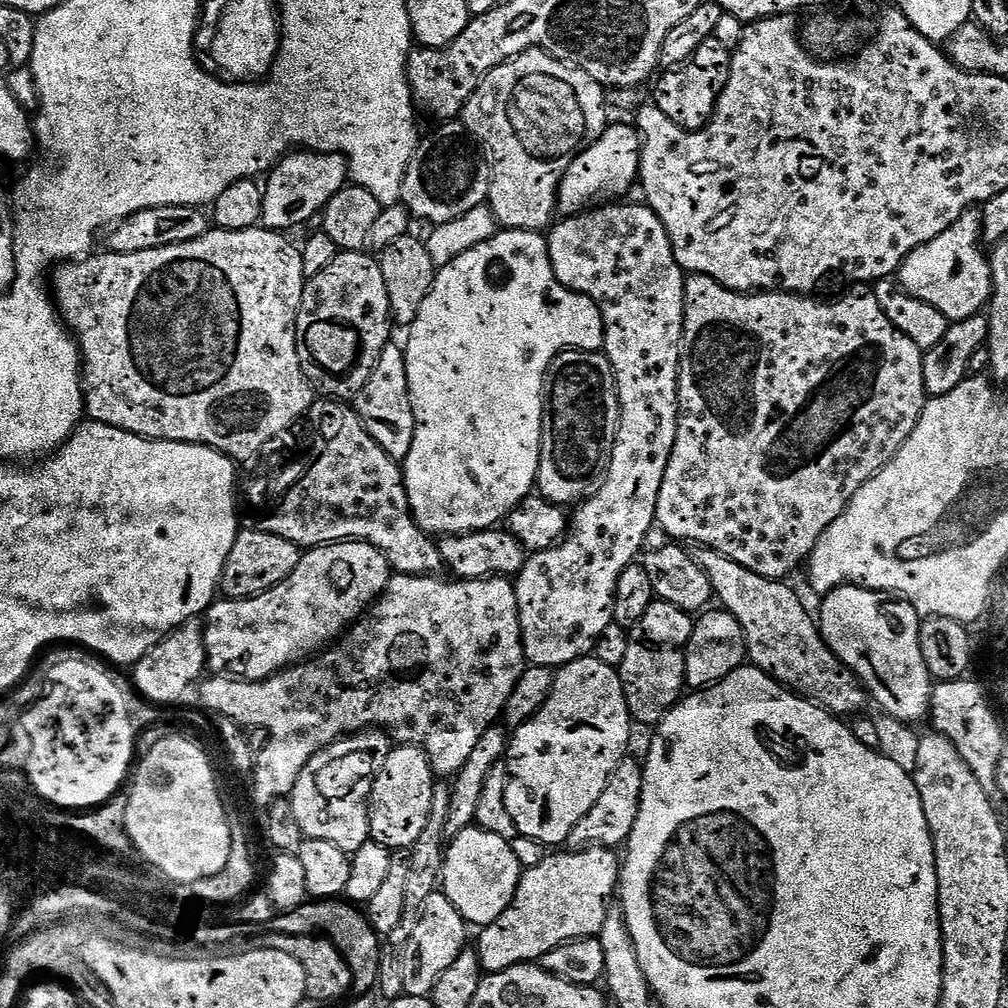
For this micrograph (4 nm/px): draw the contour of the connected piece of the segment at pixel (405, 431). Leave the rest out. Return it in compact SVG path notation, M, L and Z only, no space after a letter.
M389 342L382 350L378 362L374 366L374 374L370 374L370 382L362 386L362 390L354 398L356 413L360 416L362 426L398 462L410 454L410 446L414 446L414 430L416 419L414 418L414 406L410 402L410 382L406 378L406 358L404 349L396 342Z

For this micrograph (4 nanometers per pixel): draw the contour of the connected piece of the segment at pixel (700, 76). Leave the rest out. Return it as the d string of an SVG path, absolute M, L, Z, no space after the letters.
M715 38L702 42L698 50L685 64L680 64L677 68L669 68L659 73L656 84L656 100L654 106L670 118L678 126L682 126L686 132L697 132L707 126L712 120L712 115L716 113L716 103L726 90L726 82L730 78L732 69L733 49L722 46Z

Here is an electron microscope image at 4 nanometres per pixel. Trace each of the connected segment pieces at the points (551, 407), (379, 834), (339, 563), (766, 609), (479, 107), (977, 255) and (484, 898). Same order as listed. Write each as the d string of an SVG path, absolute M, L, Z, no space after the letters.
M569 350L560 353L555 362L548 368L546 381L546 399L544 401L544 429L542 430L542 446L540 447L540 465L536 475L536 488L539 495L545 496L551 504L561 506L575 506L581 504L586 498L590 498L602 486L604 479L608 477L608 463L612 460L612 448L616 444L616 431L620 429L620 393L616 390L616 375L612 373L612 367L608 357L600 350Z
M412 744L393 747L376 776L368 799L370 839L393 850L411 849L422 830L426 830L437 783L438 777L432 770L430 758L422 749Z
M346 540L343 544L325 544L322 548L309 548L301 555L294 574L278 582L278 586L257 596L251 596L249 600L220 598L213 603L203 621L207 667L213 673L224 674L232 670L228 668L242 663L248 656L247 679L265 680L275 672L280 672L331 645L345 629L355 624L380 599L389 579L388 560L373 544L364 544L360 540Z
M701 547L695 553L697 562L706 570L715 599L720 600L719 607L723 611L734 614L744 631L744 641L748 647L747 659L766 675L777 680L785 688L801 695L805 700L819 704L833 716L841 718L860 714L866 701L866 689L857 676L826 646L820 633L820 625L810 613L804 609L800 596L791 588L791 583L762 578L762 574L754 574L754 570L746 570L746 566L738 566L730 558L721 556L713 548Z
M531 48L521 56L507 60L482 78L468 99L468 105L462 113L462 123L490 157L492 181L486 203L501 229L538 233L551 229L558 212L556 196L560 193L562 178L574 158L594 146L598 138L602 138L610 123L607 111L603 84L594 82L594 78L590 78L590 74L583 72L577 65L559 60L557 56L551 56L540 48Z
M969 210L938 238L914 249L900 266L898 283L914 298L942 310L950 322L979 316L992 297L992 276L989 253L982 243L981 213Z
M473 826L462 830L462 834L451 837L444 854L444 875L442 877L442 891L450 902L454 902L454 910L462 914L465 924L469 926L483 926L493 924L494 921L506 911L514 894L520 885L522 869L514 850L508 844L506 838L498 834L488 832L486 829Z

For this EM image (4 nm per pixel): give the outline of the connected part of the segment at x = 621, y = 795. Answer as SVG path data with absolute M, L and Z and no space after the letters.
M625 758L610 774L610 782L606 782L606 790L602 790L602 798L594 802L590 814L570 830L566 841L567 847L574 852L580 852L583 848L610 848L613 850L627 845L630 834L634 830L634 822L638 822L640 803L642 802L642 786L644 785L644 766L638 759Z

